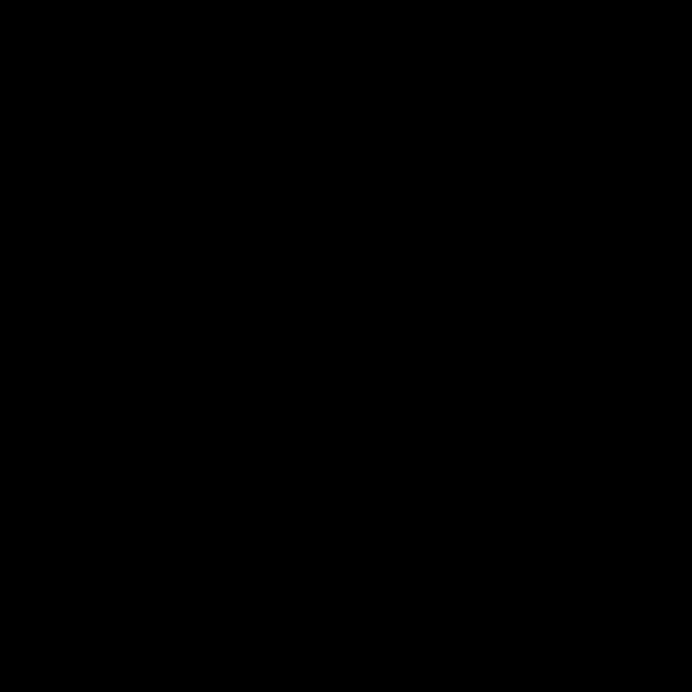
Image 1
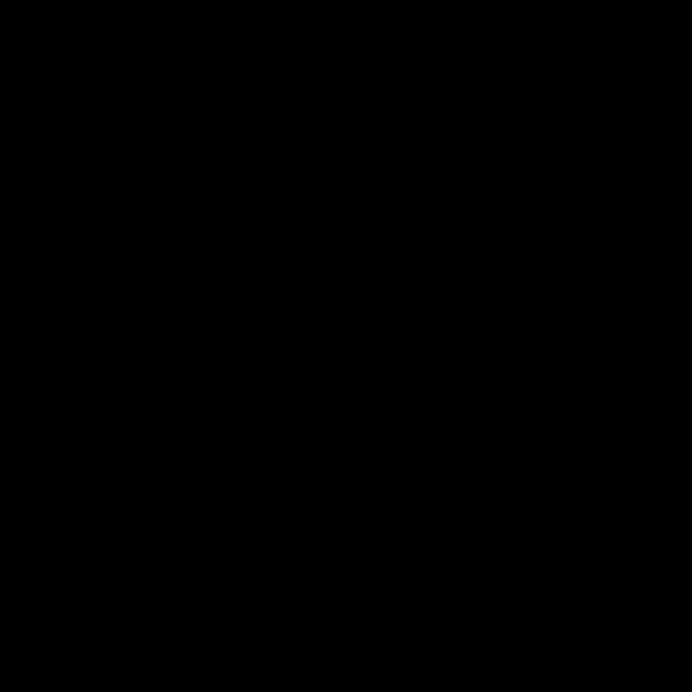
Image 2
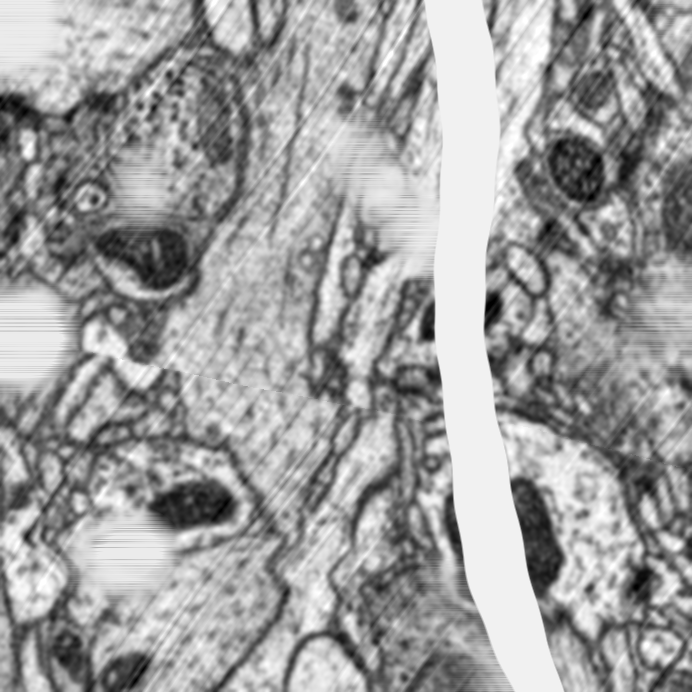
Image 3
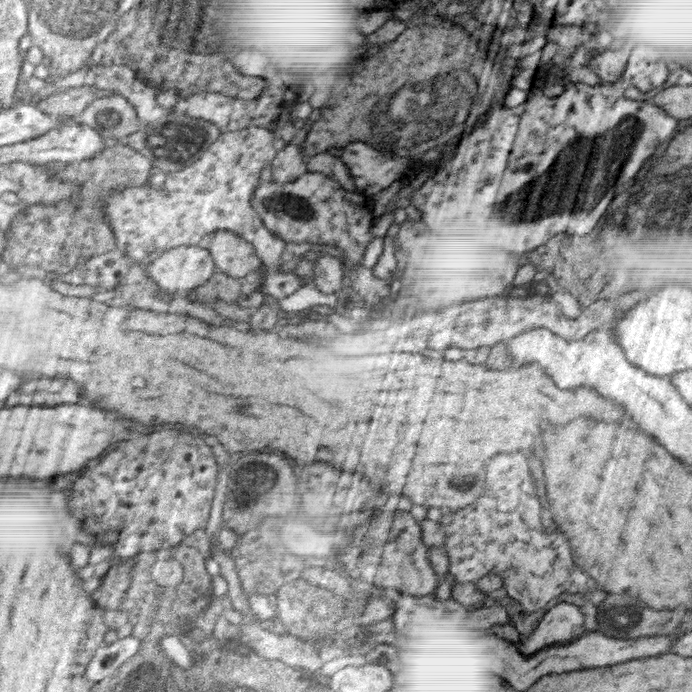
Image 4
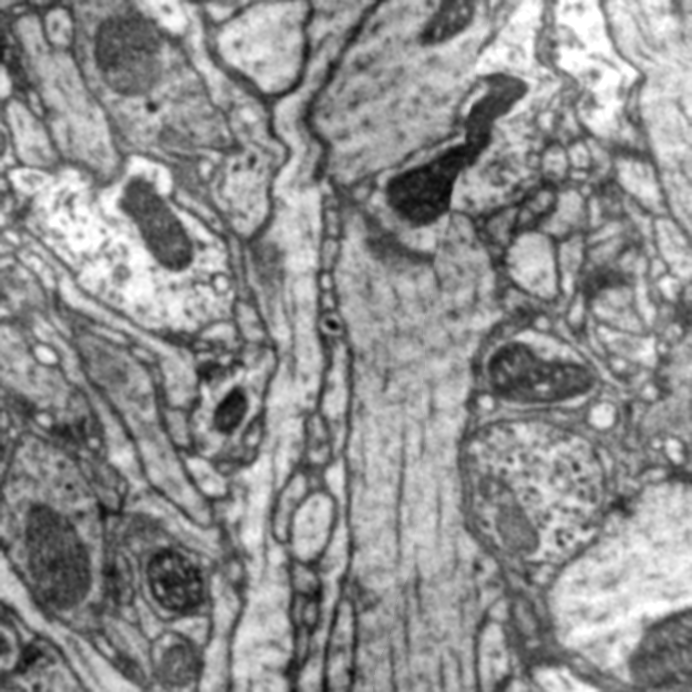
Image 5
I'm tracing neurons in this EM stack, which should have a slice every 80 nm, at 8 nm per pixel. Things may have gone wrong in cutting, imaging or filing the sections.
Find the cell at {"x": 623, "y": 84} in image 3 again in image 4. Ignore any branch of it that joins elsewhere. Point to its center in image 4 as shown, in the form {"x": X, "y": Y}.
{"x": 70, "y": 104}

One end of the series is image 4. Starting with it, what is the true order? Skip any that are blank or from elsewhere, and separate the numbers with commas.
4, 3, 5

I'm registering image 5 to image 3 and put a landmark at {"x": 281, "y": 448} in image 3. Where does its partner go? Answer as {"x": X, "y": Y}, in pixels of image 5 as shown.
{"x": 377, "y": 258}

